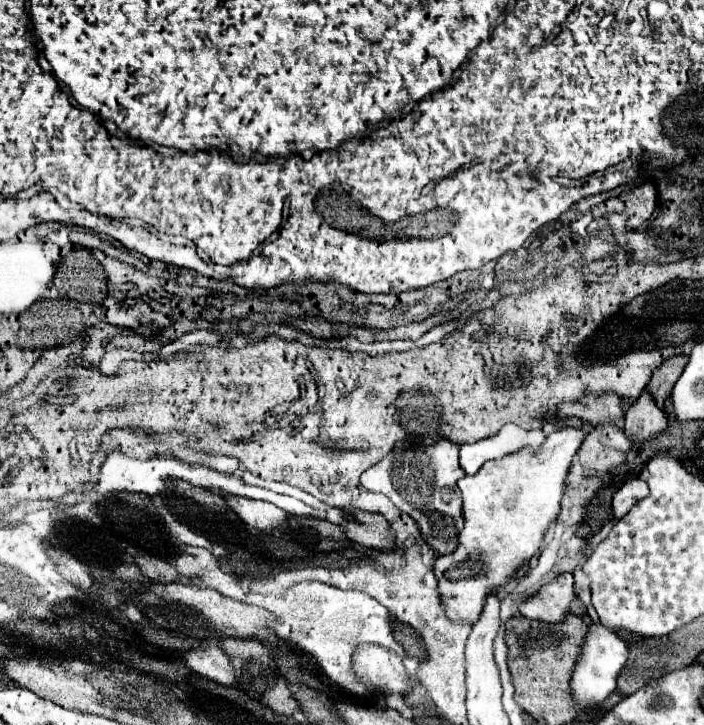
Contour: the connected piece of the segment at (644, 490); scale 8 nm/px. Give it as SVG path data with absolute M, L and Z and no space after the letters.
M633 477L629 479L615 495L613 495L613 517L621 519L623 515L627 515L631 511L631 507L649 495L649 487L645 483L645 479L641 477Z

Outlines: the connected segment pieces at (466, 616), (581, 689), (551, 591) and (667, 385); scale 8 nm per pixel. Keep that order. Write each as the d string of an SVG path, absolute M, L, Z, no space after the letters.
M567 427L547 435L539 449L523 447L523 451L503 459L487 461L479 473L459 479L465 519L459 547L451 555L437 557L433 563L441 599L453 621L475 623L487 595L497 593L501 585L505 587L515 577L515 571L539 553L549 525L559 515L565 479L583 439L583 429Z
M595 623L589 625L581 659L573 669L573 679L571 679L573 699L579 705L587 701L605 701L617 689L617 679L621 675L621 669L627 665L627 657L629 657L629 649L619 635L615 635L603 625L595 625Z
M563 573L553 583L539 589L539 593L531 599L527 599L521 605L521 613L527 619L537 619L545 623L561 623L565 615L569 613L569 607L575 599L573 589L573 575Z
M677 355L677 357L671 357L667 359L659 371L653 373L649 385L647 385L647 391L651 393L651 397L655 399L655 403L663 409L663 403L665 399L671 395L671 387L677 383L679 375L683 373L683 367L687 365L687 357L685 355Z

